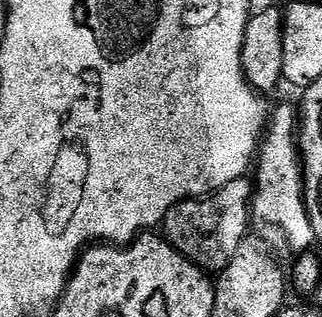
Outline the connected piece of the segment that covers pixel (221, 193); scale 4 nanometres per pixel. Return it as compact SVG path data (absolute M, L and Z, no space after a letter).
M248 178L227 181L223 189L213 191L210 195L202 195L199 199L185 199L169 210L163 224L163 238L183 257L187 257L206 273L219 273L239 253L239 245L250 234L249 219L253 209L255 187Z

